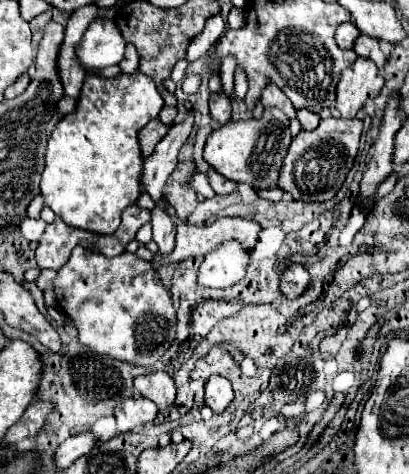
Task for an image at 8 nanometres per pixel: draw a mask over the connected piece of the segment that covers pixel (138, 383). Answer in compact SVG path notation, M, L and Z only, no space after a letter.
M163 370L151 372L147 376L137 376L135 378L135 390L141 396L153 400L159 410L169 408L173 404L173 400L175 400L175 382Z

